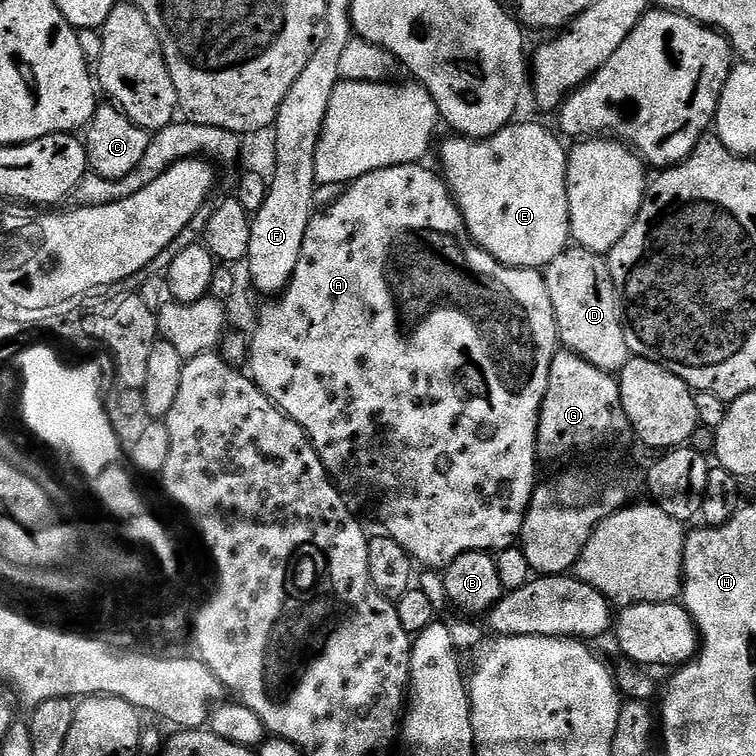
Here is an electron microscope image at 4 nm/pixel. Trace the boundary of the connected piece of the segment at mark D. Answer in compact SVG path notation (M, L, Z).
M579 246L565 248L544 272L544 281L550 290L554 306L556 334L565 349L581 356L598 370L619 374L626 366L630 353L624 333L625 317L616 284L608 269L607 259L601 253L588 252Z

